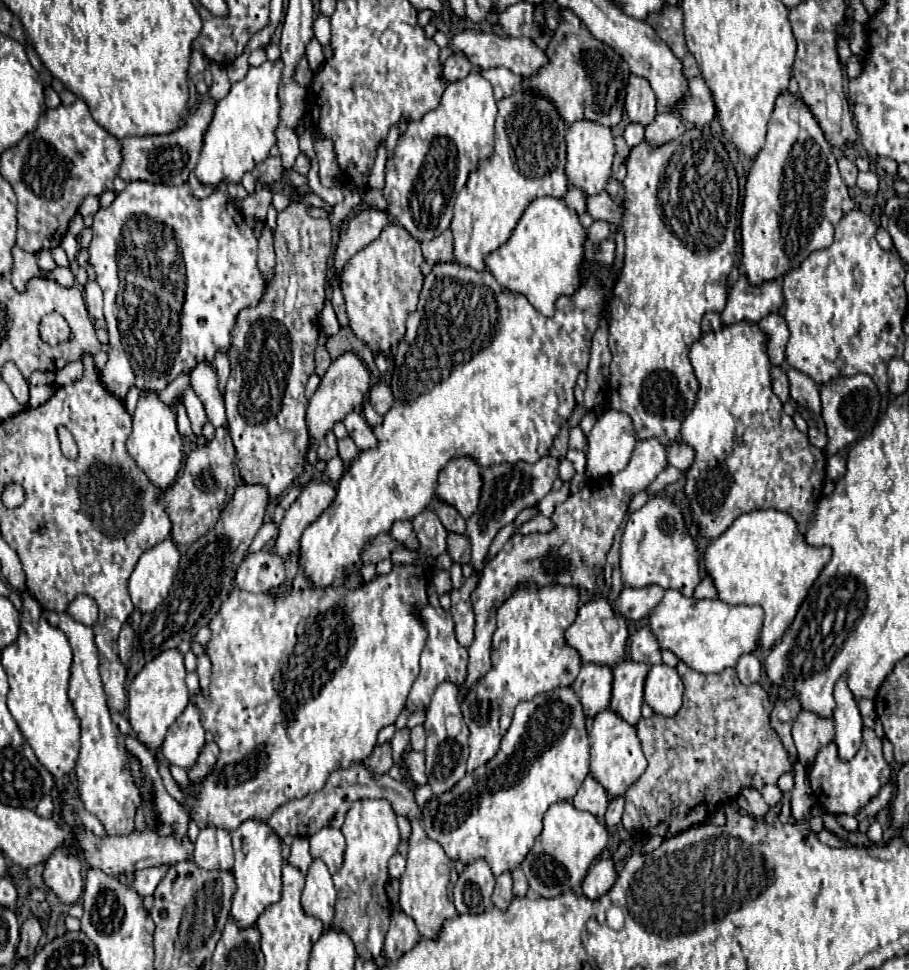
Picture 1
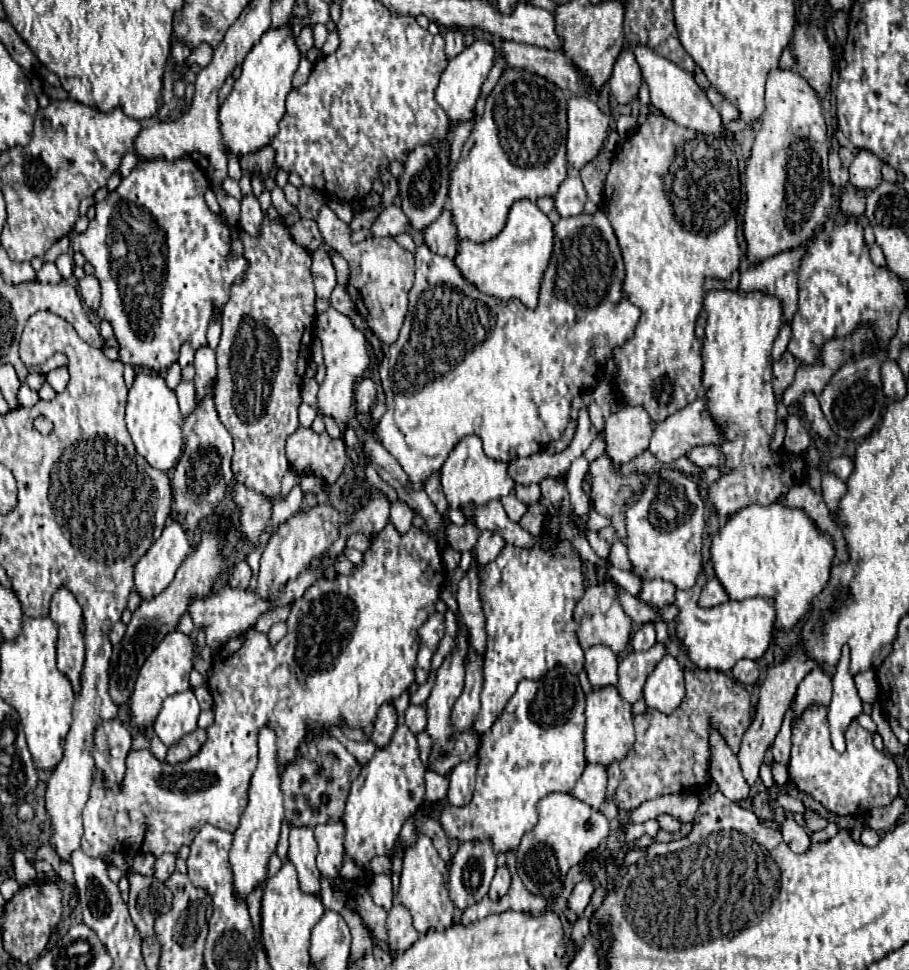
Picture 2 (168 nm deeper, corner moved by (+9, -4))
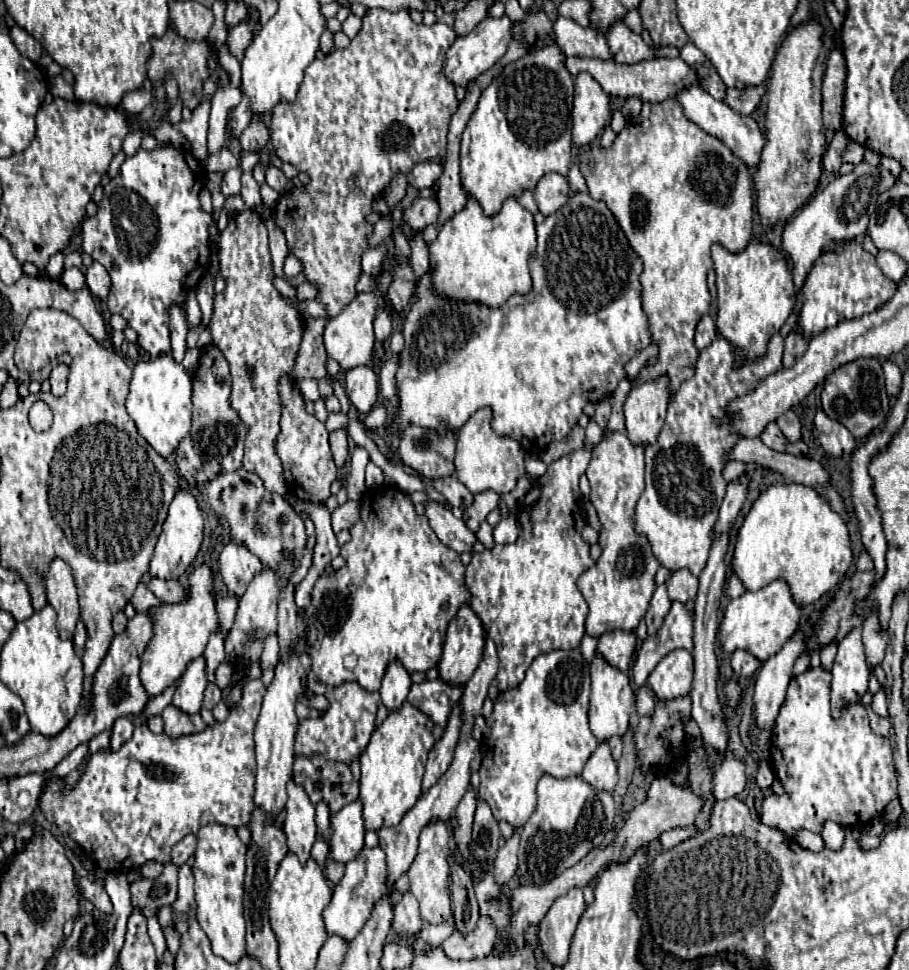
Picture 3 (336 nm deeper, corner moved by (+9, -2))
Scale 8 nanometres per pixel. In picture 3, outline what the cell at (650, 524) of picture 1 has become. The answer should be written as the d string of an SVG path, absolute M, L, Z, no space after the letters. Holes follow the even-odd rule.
M781 334L771 336L767 354L755 362L735 358L731 344L721 336L713 340L701 350L695 376L687 384L681 384L675 400L671 400L657 442L645 448L645 490L635 506L635 534L647 538L653 556L667 570L677 572L687 568L693 576L699 576L705 568L711 548L711 528L727 488L721 476L723 456L739 440L739 436L721 424L723 406L731 398L747 394L765 376L779 372L783 368L781 356ZM733 362L739 362L739 368L733 368Z

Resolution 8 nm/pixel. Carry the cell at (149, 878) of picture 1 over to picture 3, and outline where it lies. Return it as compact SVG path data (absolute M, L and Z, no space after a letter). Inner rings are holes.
M191 834L191 836L185 836L179 844L173 846L173 850L171 850L171 864L175 864L175 866L185 864L187 858L189 858L193 852L195 852L195 836Z

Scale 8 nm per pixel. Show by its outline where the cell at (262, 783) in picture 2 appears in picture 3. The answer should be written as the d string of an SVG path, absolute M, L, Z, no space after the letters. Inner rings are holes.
M305 640L299 642L299 656L291 656L287 664L277 664L275 680L267 688L263 698L263 708L259 720L255 724L255 750L257 750L257 772L255 772L255 808L263 810L265 824L277 822L279 812L285 808L287 802L287 782L291 780L291 764L293 764L293 740L297 730L297 716L295 716L295 702L301 690L301 676L309 670L309 656L305 654Z

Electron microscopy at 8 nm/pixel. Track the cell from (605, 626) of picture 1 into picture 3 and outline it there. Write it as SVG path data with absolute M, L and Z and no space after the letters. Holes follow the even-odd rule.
M613 432L599 442L599 448L593 448L591 456L593 458L587 468L587 480L591 486L589 498L603 524L599 534L603 554L593 568L583 572L583 576L577 580L577 588L589 606L585 634L599 638L611 630L631 632L637 628L655 592L653 578L659 562L655 560L647 540L643 540L643 536L635 536L633 532L633 508L645 488L643 448L631 448L631 442L625 434Z

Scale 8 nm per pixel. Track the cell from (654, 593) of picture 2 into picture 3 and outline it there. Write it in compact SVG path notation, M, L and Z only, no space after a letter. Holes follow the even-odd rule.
M679 570L679 572L671 574L671 578L665 582L665 586L667 586L667 594L669 594L671 602L687 602L689 598L691 600L695 598L699 580L695 576L691 576L691 572Z

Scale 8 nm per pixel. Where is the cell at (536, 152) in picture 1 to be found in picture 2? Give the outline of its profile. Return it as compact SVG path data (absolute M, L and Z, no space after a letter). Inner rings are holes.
M507 68L491 94L485 100L485 112L479 122L475 122L461 160L453 172L449 190L449 210L453 212L453 222L457 226L459 238L469 238L473 242L487 242L503 230L509 208L513 202L527 198L537 200L541 196L553 196L559 184L567 178L565 160L565 140L567 140L567 94L553 82L539 74L527 70Z

